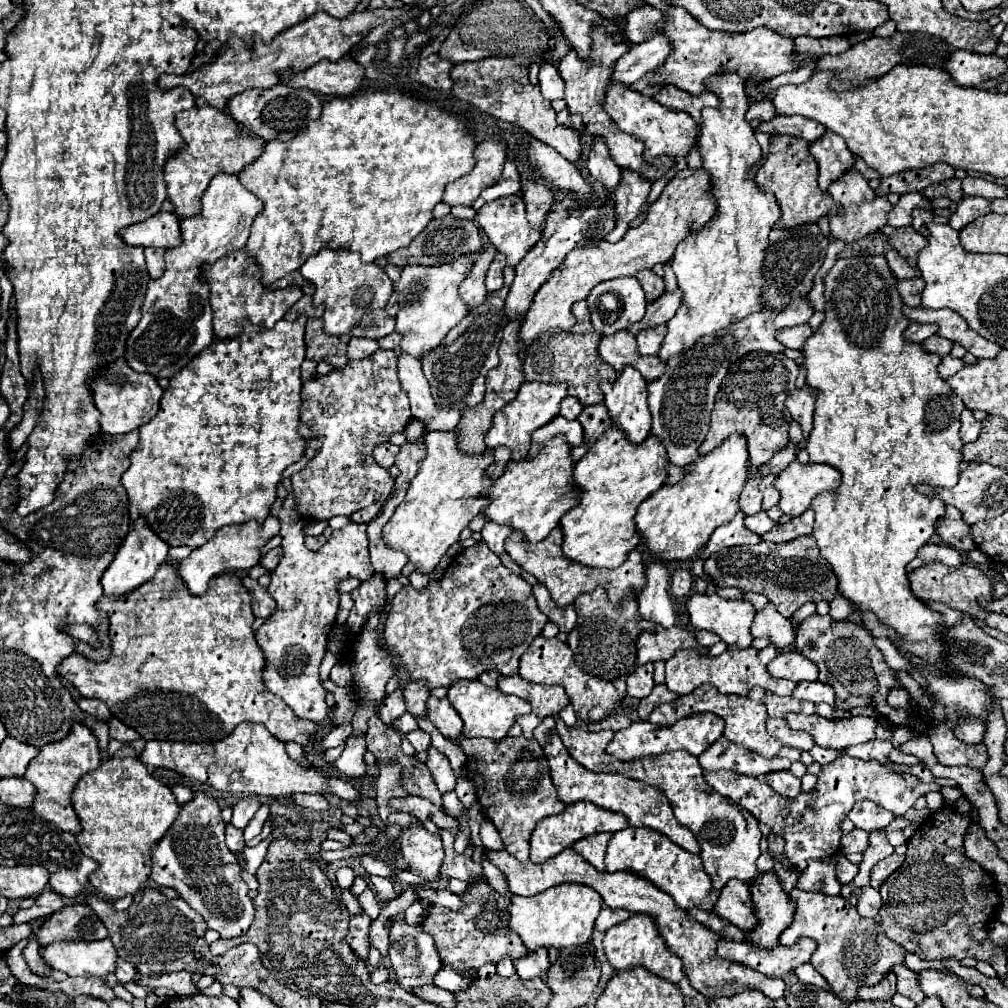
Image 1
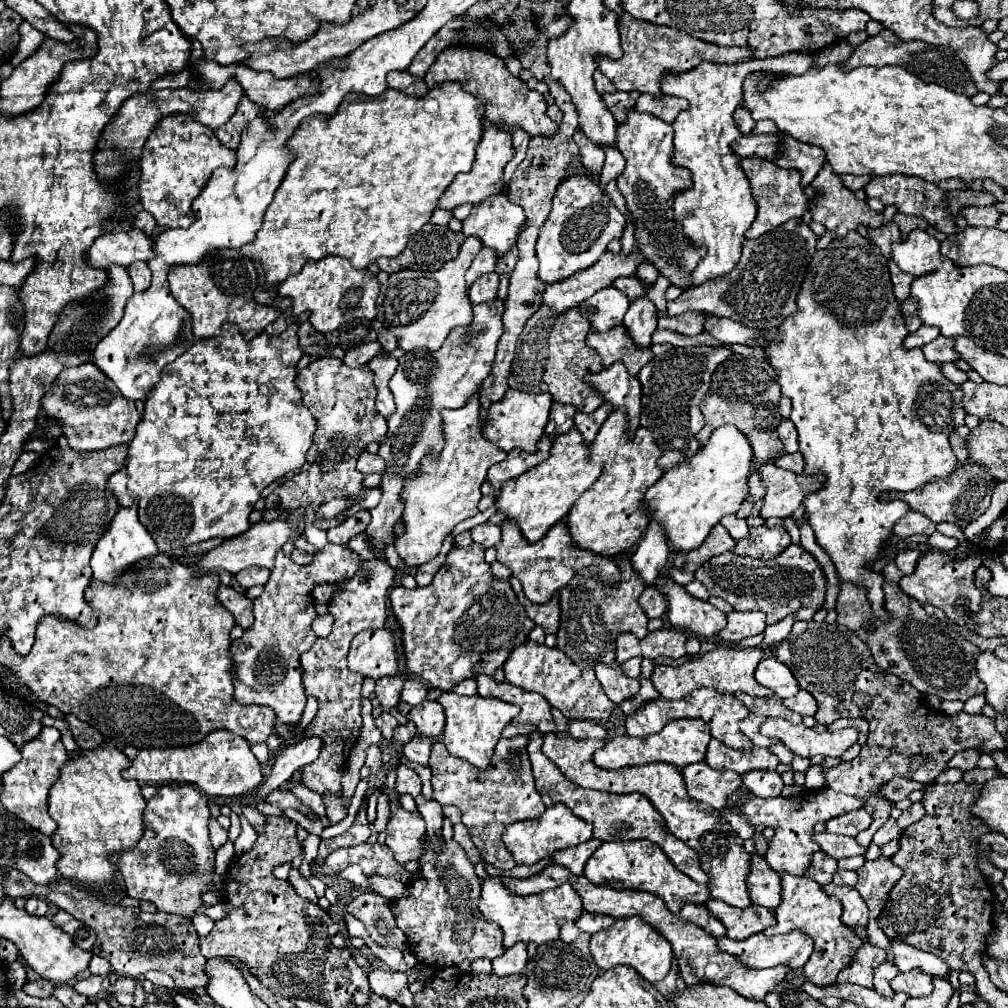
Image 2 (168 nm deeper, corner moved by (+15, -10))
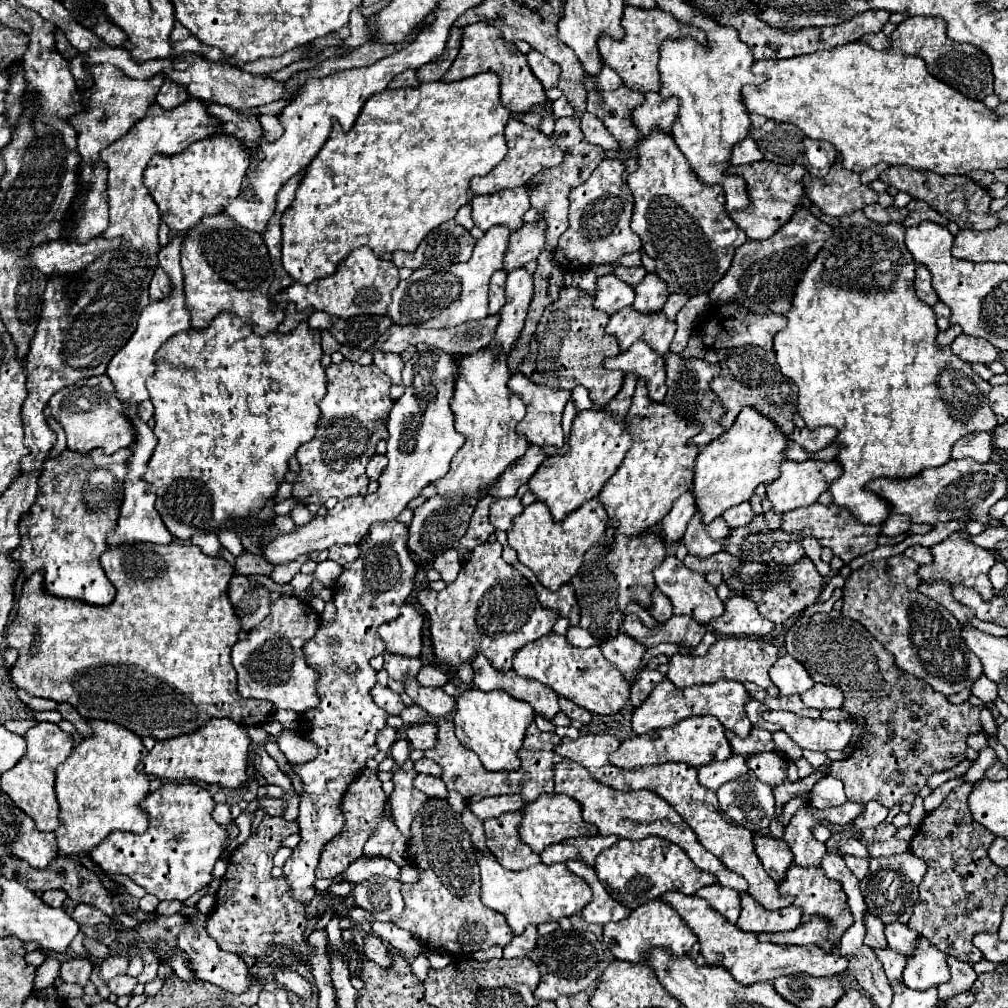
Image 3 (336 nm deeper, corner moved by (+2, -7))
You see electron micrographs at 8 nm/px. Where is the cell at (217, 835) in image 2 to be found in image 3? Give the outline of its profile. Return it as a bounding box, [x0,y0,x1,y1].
[212,805,232,825]

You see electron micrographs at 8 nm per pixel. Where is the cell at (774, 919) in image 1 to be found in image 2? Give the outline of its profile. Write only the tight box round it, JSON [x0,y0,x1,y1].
[747,856,781,910]

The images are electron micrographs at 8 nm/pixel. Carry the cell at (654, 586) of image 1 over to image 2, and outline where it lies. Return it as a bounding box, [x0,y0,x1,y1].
[631,526,669,586]

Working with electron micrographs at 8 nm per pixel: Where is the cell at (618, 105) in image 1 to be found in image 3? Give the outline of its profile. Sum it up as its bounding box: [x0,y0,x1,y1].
[628,133,746,297]

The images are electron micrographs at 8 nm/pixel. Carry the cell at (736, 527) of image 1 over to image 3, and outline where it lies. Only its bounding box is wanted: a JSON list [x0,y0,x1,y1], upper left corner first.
[682,511,730,557]

